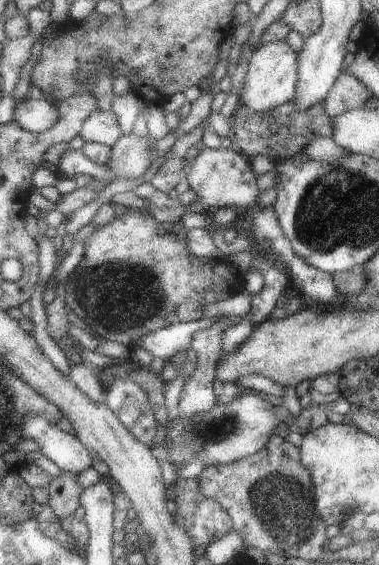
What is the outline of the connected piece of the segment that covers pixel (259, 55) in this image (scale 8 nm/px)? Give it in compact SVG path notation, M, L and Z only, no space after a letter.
M269 42L255 50L249 63L248 76L240 102L253 111L265 113L288 107L294 101L300 84L300 53L285 42Z

